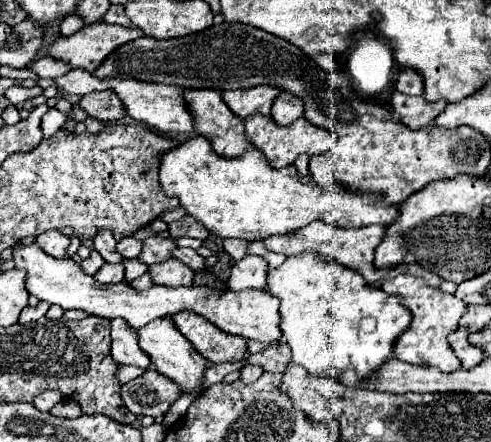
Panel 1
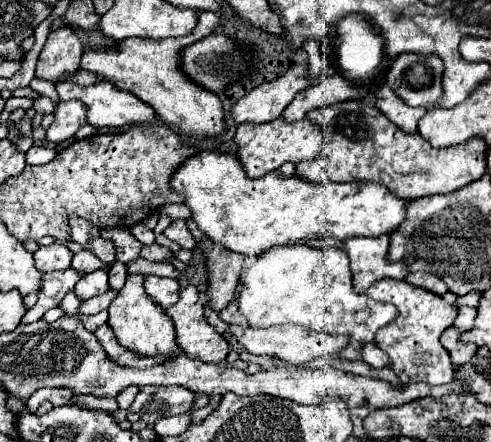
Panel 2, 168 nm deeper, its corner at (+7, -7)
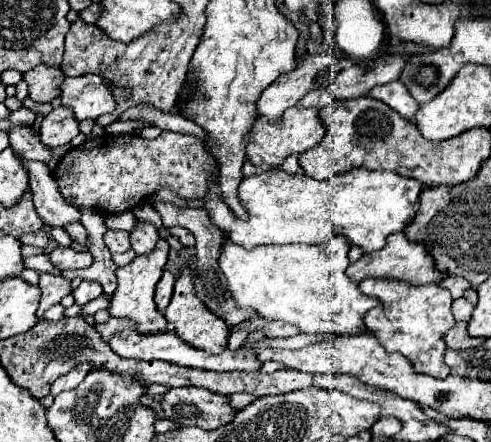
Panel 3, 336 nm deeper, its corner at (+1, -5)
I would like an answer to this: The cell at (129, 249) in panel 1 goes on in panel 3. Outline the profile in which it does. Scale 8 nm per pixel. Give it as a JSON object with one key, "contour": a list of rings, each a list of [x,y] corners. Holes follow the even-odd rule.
{"contour":[[[74,222],[74,224],[66,226],[66,232],[74,238],[74,242],[80,242],[80,244],[88,244],[88,240],[90,240],[86,228],[80,222]]]}

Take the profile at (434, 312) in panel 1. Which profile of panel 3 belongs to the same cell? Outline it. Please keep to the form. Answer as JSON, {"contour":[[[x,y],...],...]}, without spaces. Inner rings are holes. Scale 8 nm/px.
{"contour":[[[382,278],[362,280],[358,288],[366,296],[378,296],[378,300],[382,302],[382,306],[366,314],[366,326],[370,326],[370,332],[388,352],[400,352],[402,356],[406,356],[412,362],[414,370],[418,370],[420,374],[430,374],[434,378],[446,378],[450,374],[450,368],[444,364],[444,334],[454,326],[454,316],[450,312],[452,296],[446,288],[438,284],[412,286],[406,282],[402,284]]]}

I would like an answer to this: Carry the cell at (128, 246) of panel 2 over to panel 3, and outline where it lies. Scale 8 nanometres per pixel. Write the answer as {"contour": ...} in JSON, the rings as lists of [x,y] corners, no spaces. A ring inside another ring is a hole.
{"contour":[[[108,230],[104,234],[104,242],[106,242],[106,246],[110,248],[112,254],[126,252],[126,250],[130,250],[130,232],[124,232],[124,230]]]}

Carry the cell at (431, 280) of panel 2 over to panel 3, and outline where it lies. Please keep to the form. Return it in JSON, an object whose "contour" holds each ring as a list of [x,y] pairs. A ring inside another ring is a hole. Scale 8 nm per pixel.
{"contour":[[[446,276],[446,278],[440,282],[440,286],[448,288],[448,290],[452,292],[452,298],[460,298],[460,296],[462,296],[462,292],[464,292],[466,288],[472,288],[466,280],[456,278],[456,276]]]}

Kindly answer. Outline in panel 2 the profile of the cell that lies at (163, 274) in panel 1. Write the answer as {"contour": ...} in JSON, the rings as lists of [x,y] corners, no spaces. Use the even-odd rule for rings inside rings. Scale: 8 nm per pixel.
{"contour":[[[146,276],[144,282],[144,290],[150,296],[150,300],[154,304],[158,304],[160,308],[168,308],[170,304],[174,304],[178,300],[178,290],[180,284],[174,278],[160,278],[160,276]]]}

